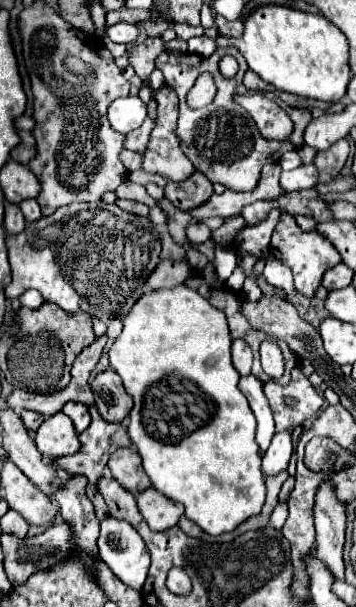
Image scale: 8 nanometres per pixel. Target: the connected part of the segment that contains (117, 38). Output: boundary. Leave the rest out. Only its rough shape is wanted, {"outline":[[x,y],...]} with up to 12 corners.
{"outline":[[130,24],[110,26],[106,30],[112,42],[130,44],[138,38],[138,30]]}

